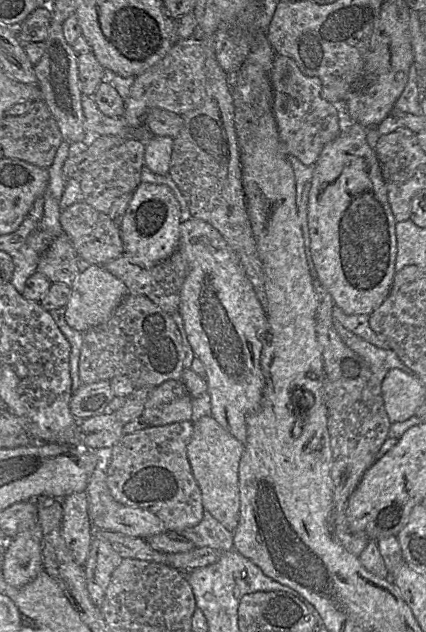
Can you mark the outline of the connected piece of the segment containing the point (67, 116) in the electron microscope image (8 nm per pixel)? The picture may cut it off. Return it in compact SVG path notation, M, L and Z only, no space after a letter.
M51 19L47 37L43 42L44 52L41 59L34 65L34 72L42 100L44 100L57 122L62 140L71 144L85 141L88 139L88 134L83 126L83 94L79 87L78 54L65 40L61 24Z

